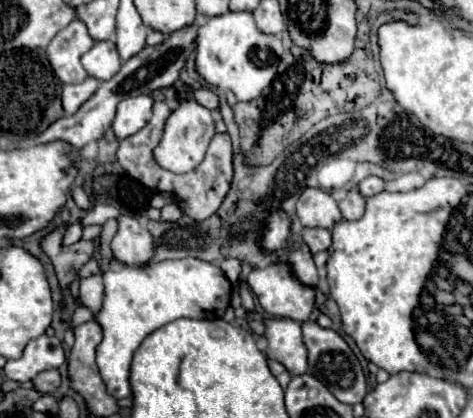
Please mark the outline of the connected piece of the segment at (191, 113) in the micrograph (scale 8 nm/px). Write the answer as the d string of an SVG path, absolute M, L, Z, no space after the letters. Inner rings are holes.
M194 99L180 101L178 107L172 109L170 117L166 119L162 139L156 145L156 149L152 151L154 161L160 167L164 167L164 169L168 169L172 173L188 173L194 167L198 167L200 161L204 159L204 153L206 153L206 147L208 147L212 135L214 135L214 115L212 115L212 111L202 107Z

